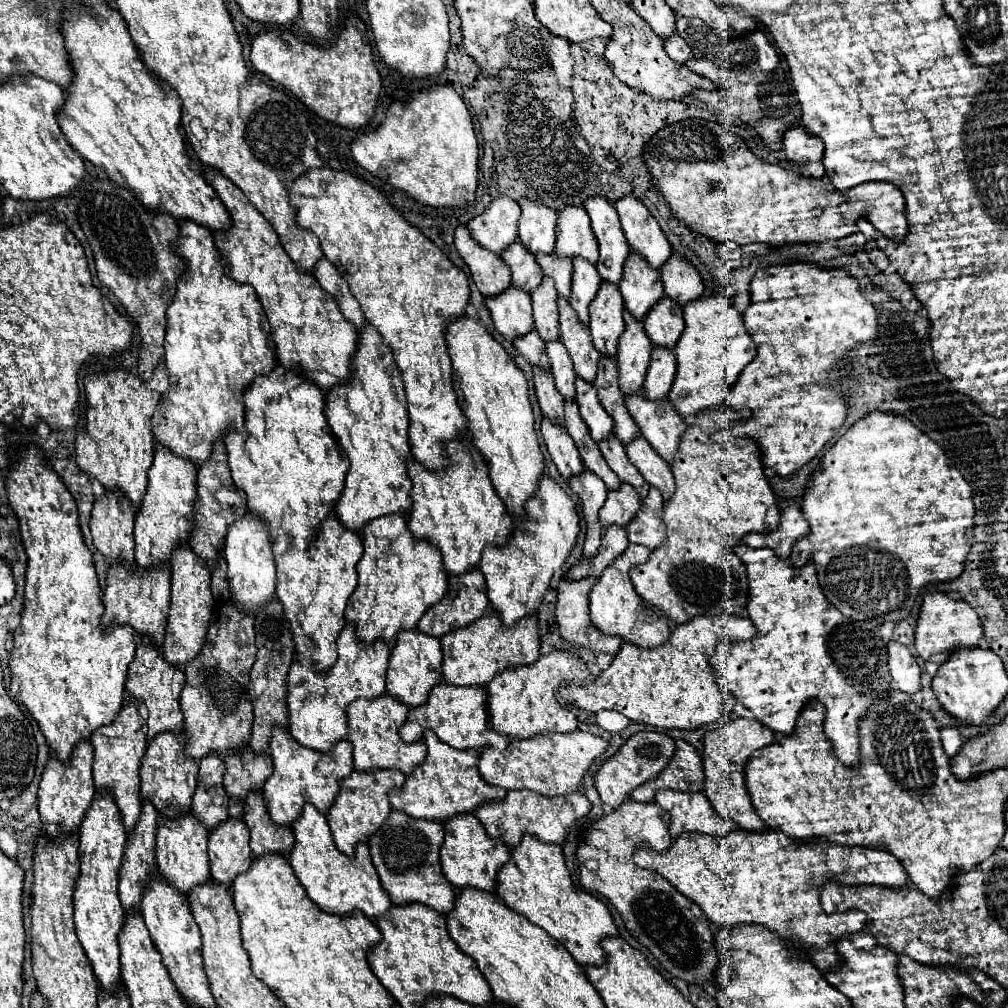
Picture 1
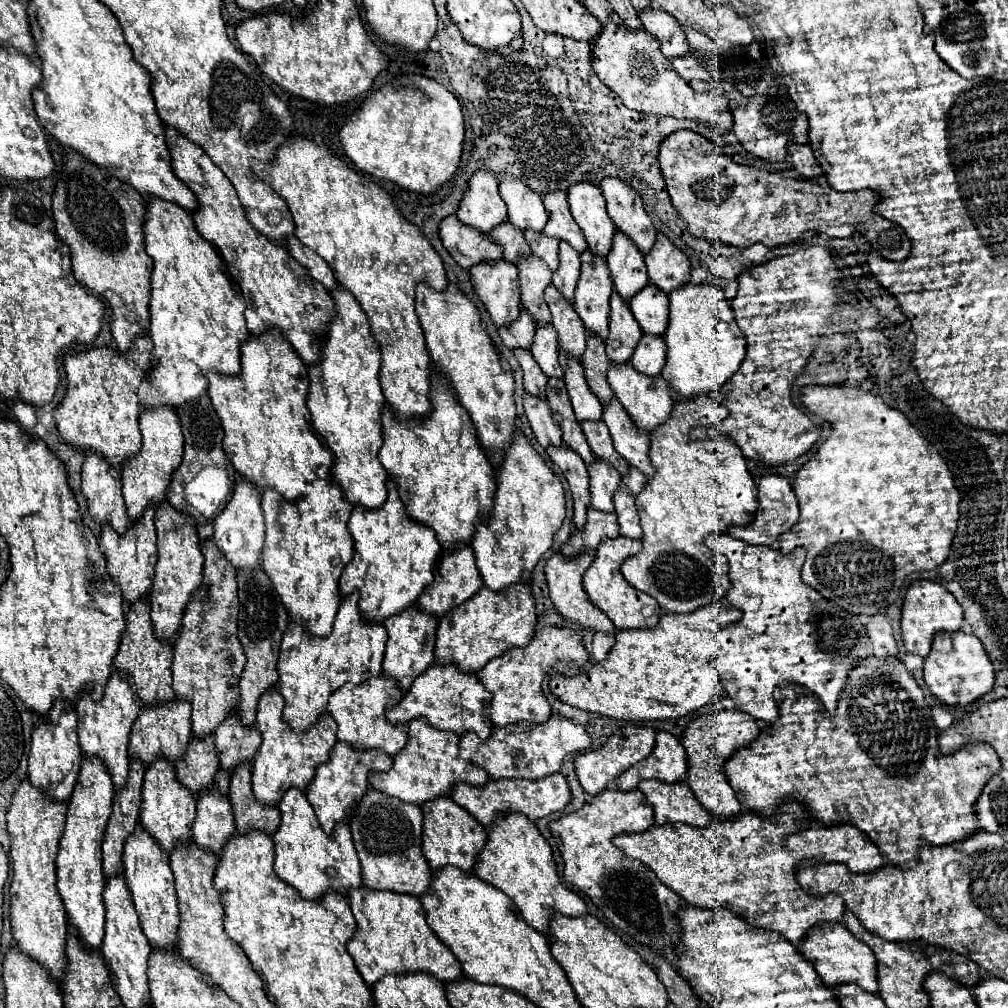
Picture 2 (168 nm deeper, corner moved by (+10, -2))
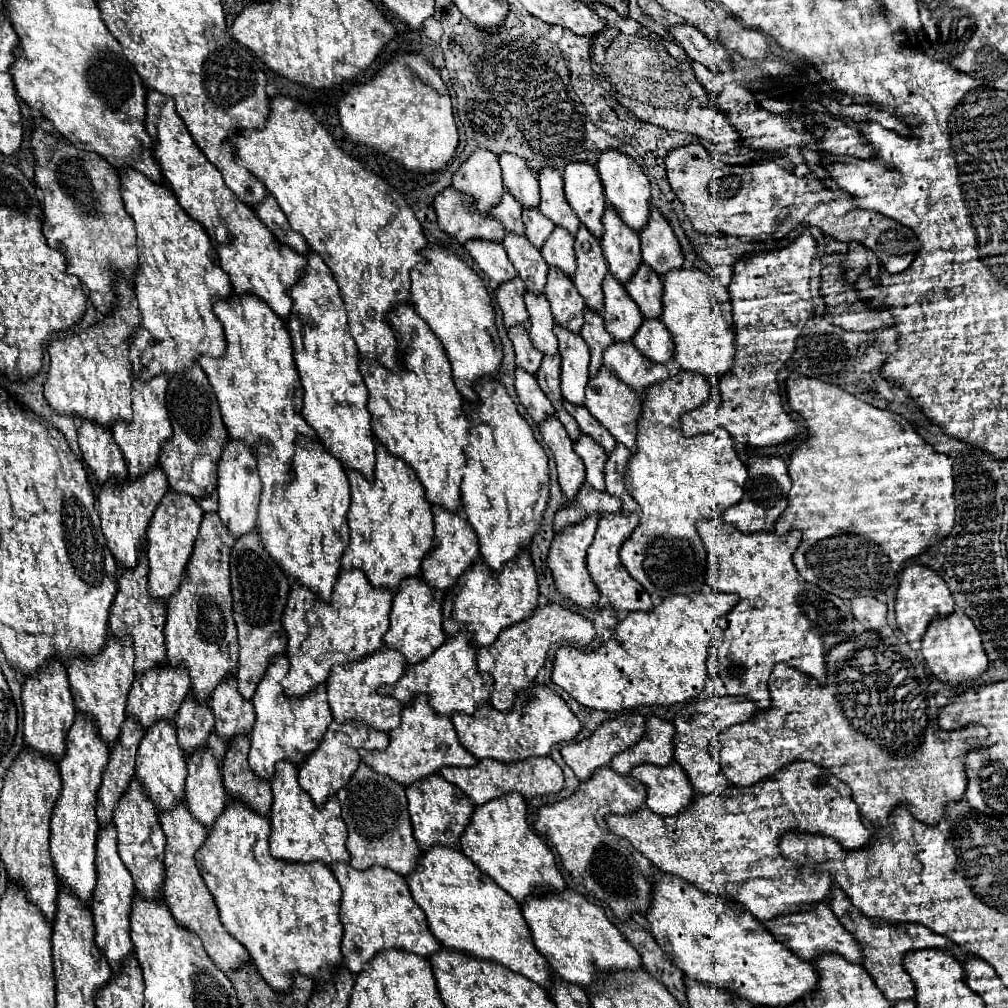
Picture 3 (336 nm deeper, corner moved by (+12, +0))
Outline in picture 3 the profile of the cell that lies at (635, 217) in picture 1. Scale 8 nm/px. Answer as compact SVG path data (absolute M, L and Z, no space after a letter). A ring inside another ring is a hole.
M608 150L606 154L602 154L602 158L598 162L598 174L600 174L602 186L604 186L606 200L618 212L622 222L628 224L636 232L642 230L650 220L650 182L644 176L642 168L626 154L622 154L618 150Z

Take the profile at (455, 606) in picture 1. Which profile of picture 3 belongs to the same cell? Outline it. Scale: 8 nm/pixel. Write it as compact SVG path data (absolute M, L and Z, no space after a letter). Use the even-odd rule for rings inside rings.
M432 510L434 512L434 546L430 554L422 562L422 580L436 590L450 590L458 582L458 578L468 570L472 564L480 560L478 538L474 530L468 526L468 520L458 514L446 514L446 510Z

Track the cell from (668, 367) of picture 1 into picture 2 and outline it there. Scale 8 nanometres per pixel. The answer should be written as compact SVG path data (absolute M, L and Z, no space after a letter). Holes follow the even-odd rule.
M642 336L630 364L646 376L658 376L666 364L666 344L662 336Z

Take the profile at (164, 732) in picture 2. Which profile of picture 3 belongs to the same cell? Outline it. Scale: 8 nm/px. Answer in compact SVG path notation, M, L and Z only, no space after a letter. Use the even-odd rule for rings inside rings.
M158 666L154 670L148 670L142 676L134 678L132 690L128 694L128 704L126 704L126 714L134 716L138 726L142 726L142 730L148 730L150 726L154 726L160 720L168 720L172 722L178 714L178 706L186 700L190 692L190 678L188 672L184 668L166 668L166 666Z

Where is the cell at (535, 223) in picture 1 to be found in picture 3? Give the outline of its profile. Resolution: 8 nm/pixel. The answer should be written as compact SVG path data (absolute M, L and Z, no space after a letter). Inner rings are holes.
M514 154L500 156L502 180L504 188L524 206L524 208L538 208L540 202L540 188L536 174L526 166L524 158Z

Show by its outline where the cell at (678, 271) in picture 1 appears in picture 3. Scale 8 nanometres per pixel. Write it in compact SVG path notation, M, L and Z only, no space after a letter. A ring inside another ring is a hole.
M652 206L650 222L640 232L642 242L642 258L644 262L658 274L664 276L670 270L682 268L684 256L680 250L680 244L666 222L666 218Z

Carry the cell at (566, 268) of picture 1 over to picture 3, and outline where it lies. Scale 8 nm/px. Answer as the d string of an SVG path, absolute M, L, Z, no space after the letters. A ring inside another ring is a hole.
M522 210L522 220L526 226L526 238L540 250L544 246L544 242L548 240L548 236L554 230L554 224L544 218L538 210Z

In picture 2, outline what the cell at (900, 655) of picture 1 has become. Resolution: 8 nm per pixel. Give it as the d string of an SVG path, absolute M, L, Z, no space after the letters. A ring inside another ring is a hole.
M884 614L870 616L870 622L866 624L868 638L874 648L874 656L878 658L888 658L888 656L898 656L898 648L892 636L892 626Z

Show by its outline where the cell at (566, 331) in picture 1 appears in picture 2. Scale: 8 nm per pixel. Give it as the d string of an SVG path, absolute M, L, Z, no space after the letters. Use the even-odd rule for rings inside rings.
M548 286L544 300L552 312L552 324L558 332L558 344L562 350L566 350L570 356L580 358L586 348L586 328L582 320L576 316L574 304L568 304L558 292L556 286Z

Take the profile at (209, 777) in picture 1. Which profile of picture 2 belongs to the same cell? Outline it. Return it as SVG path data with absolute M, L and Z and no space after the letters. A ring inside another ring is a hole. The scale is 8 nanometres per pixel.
M208 734L204 738L190 736L188 752L180 758L180 764L176 764L176 776L178 780L194 794L204 788L204 784L214 782L214 774L220 768L216 748L214 748L214 736Z

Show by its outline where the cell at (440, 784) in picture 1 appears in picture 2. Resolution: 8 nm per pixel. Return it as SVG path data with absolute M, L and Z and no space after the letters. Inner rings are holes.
M410 720L408 722L408 744L394 756L394 764L390 772L370 772L368 782L372 788L386 792L394 798L412 804L424 804L436 796L448 796L452 784L466 782L474 786L482 786L488 780L482 768L476 768L472 762L460 758L458 736L454 732L440 732L428 724L428 720Z

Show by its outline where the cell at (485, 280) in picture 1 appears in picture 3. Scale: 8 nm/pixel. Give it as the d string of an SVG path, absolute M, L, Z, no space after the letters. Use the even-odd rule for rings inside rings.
M446 188L436 196L434 210L440 230L444 230L458 244L466 244L468 240L502 242L506 236L506 230L502 230L500 222L494 222L494 218L488 214L486 218L482 218L482 214L474 214L474 210L466 206L466 198L452 188Z

